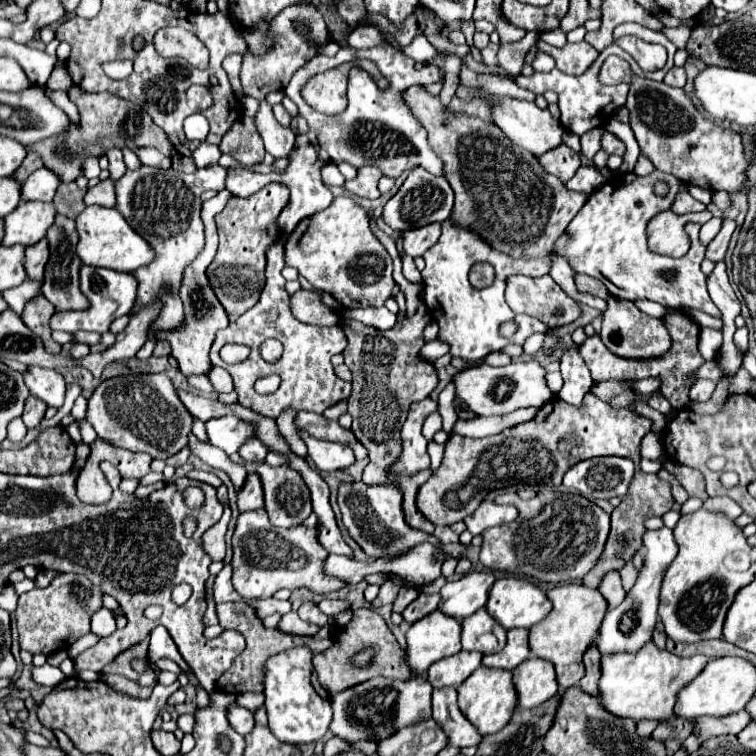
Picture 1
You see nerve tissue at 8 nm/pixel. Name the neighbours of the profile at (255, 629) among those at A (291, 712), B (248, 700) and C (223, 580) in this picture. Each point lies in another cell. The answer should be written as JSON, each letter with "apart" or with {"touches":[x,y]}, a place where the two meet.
{"A":{"touches":[278,653]},"B":{"touches":[249,692]},"C":{"touches":[228,601]}}

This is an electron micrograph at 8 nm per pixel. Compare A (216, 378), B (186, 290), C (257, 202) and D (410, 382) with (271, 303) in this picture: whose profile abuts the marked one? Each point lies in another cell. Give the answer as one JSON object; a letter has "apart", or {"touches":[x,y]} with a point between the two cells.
{"A":{"touches":[229,374]},"B":{"touches":[213,342]},"C":{"touches":[264,283]},"D":{"touches":[350,390]}}

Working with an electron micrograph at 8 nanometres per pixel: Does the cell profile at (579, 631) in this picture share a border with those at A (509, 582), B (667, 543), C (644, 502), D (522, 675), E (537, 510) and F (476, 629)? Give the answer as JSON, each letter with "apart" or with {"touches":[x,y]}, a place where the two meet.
{"A":{"touches":[548,613]},"B":{"touches":[600,627]},"C":{"touches":[588,585]},"D":{"touches":[554,668]},"E":{"touches":[569,582]},"F":"apart"}

